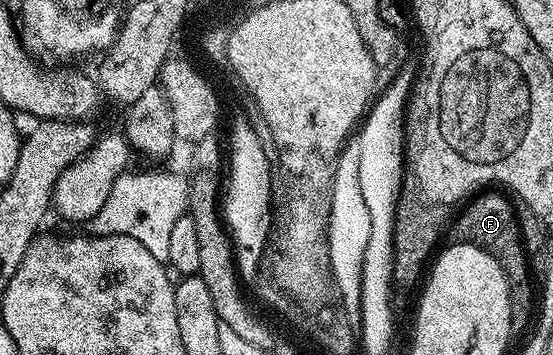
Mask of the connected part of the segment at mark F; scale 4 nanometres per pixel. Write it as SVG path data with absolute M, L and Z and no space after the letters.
M481 191L472 200L464 206L466 209L458 217L456 214L455 220L451 225L451 233L453 229L454 235L457 236L454 238L458 242L474 245L483 251L487 251L497 260L499 267L503 267L505 277L509 281L513 333L519 335L525 328L527 328L526 330L530 328L529 316L532 313L534 316L535 313L535 285L533 289L532 283L527 281L529 277L529 265L525 262L527 254L525 252L525 245L521 241L521 228L517 222L517 210L514 202L501 191Z

